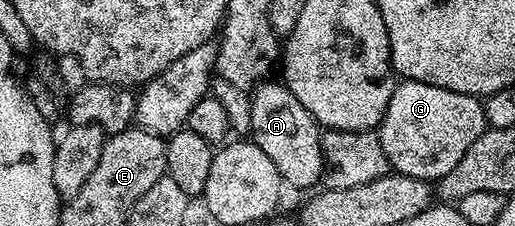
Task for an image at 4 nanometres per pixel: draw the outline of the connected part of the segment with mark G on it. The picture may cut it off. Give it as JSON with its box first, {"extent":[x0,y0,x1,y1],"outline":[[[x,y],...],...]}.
{"extent":[378,80,485,182],"outline":[[[417,80],[397,83],[390,98],[390,106],[386,106],[386,114],[378,129],[382,150],[391,171],[429,182],[441,180],[450,174],[450,170],[458,166],[462,154],[466,154],[466,150],[478,142],[485,130],[481,97],[442,90]]]}

